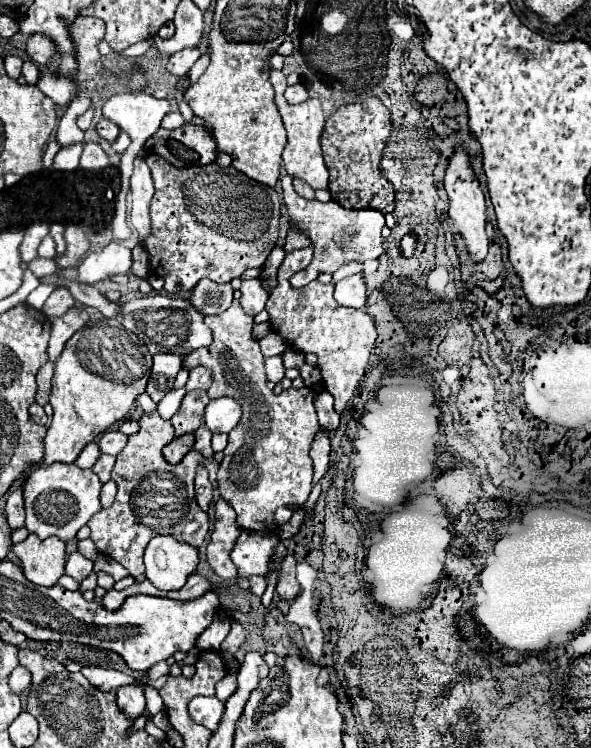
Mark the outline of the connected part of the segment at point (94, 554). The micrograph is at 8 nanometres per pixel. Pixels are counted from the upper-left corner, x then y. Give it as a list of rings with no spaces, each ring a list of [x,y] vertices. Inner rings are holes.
[[[90,538],[78,542],[78,552],[80,552],[82,556],[86,556],[88,560],[92,560],[92,562],[98,558],[98,550],[96,550],[96,546],[94,546],[94,542],[92,542]]]

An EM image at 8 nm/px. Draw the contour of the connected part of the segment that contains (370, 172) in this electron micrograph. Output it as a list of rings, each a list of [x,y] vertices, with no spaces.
[[[368,98],[364,102],[354,102],[350,106],[340,106],[326,120],[322,132],[322,156],[330,172],[330,194],[344,208],[352,210],[378,210],[388,214],[394,210],[394,188],[386,180],[380,168],[382,152],[388,144],[392,132],[390,112],[378,98]]]

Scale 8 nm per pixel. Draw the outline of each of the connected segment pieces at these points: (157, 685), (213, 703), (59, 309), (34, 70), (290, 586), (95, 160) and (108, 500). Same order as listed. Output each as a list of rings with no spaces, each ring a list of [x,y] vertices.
[[[168,674],[162,676],[155,682],[151,682],[145,679],[136,684],[128,684],[128,686],[120,686],[118,688],[118,694],[116,694],[116,702],[118,702],[118,708],[122,712],[126,712],[130,718],[138,718],[140,714],[144,714],[146,710],[146,698],[144,698],[144,688],[146,686],[152,686],[155,689],[160,689],[164,686]]]
[[[196,696],[188,704],[188,710],[190,710],[190,716],[194,722],[198,722],[214,732],[222,720],[224,702],[218,700],[216,696]]]
[[[56,288],[56,290],[48,296],[42,312],[44,312],[48,318],[56,318],[56,316],[62,316],[64,312],[68,312],[74,304],[76,304],[76,300],[72,298],[72,294],[70,294],[68,290]]]
[[[26,60],[26,62],[24,62],[24,66],[22,66],[22,76],[24,76],[24,80],[26,80],[28,84],[36,84],[36,82],[38,82],[38,78],[40,78],[38,66],[36,66],[34,62]]]
[[[286,556],[280,566],[276,594],[282,600],[294,600],[300,594],[300,584],[296,580],[296,558],[294,556]]]
[[[96,142],[84,144],[84,152],[82,152],[82,158],[80,158],[80,168],[102,170],[106,166],[108,166],[108,156],[104,154],[104,150]]]
[[[110,480],[110,482],[106,482],[106,484],[102,486],[100,504],[102,504],[104,508],[108,508],[108,506],[114,502],[114,496],[116,496],[116,484],[114,484],[114,480]]]

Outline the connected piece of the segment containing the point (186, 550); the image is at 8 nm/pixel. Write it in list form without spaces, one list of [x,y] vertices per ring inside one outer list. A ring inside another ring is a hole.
[[[154,536],[144,552],[146,578],[160,590],[180,590],[196,570],[198,550],[172,536]]]

